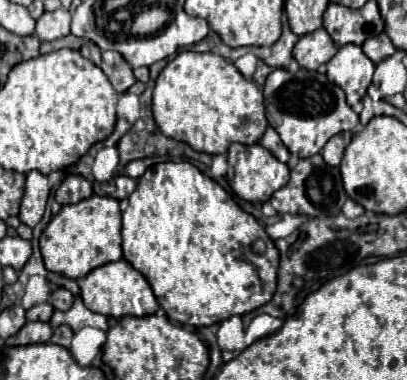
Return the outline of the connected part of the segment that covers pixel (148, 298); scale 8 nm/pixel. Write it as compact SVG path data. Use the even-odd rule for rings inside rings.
M125 259L93 269L87 277L81 279L79 287L81 287L81 299L83 299L85 307L93 313L101 313L107 317L117 317L117 319L127 317L127 315L145 317L145 315L157 313L157 309L159 309L157 299L151 291L151 285L147 283L147 279L139 271L135 271L131 267L131 263L127 263Z

